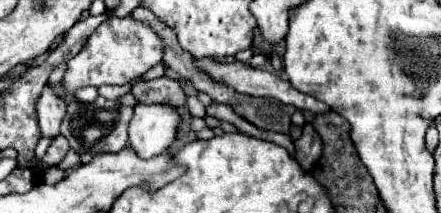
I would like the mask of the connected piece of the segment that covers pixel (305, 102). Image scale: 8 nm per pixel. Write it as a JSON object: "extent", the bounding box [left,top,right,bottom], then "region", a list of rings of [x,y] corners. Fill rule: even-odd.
{"extent":[195,59,329,113],"region":[[[197,59],[195,61],[195,67],[201,69],[203,73],[207,73],[213,81],[217,83],[225,83],[227,87],[233,87],[235,91],[239,93],[247,93],[247,95],[253,95],[253,97],[275,97],[279,99],[281,103],[285,105],[293,105],[297,109],[307,109],[311,113],[325,113],[329,111],[329,107],[321,101],[317,101],[315,97],[307,95],[307,93],[301,93],[297,91],[289,81],[283,81],[281,77],[269,73],[269,71],[261,71],[261,69],[255,69],[243,61],[235,61],[235,63],[219,63],[219,61],[213,61],[213,59]]]}

